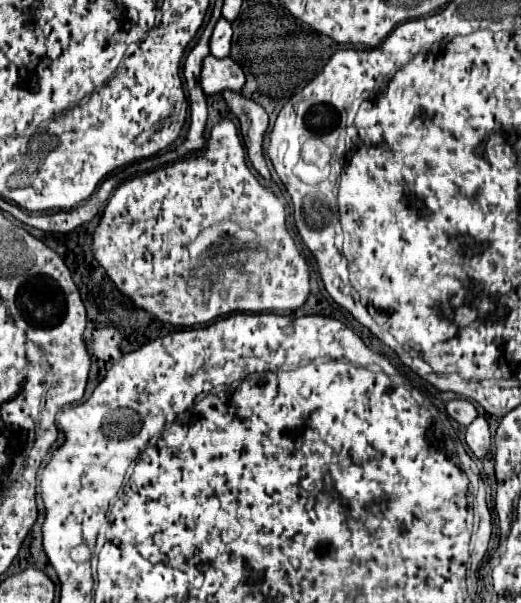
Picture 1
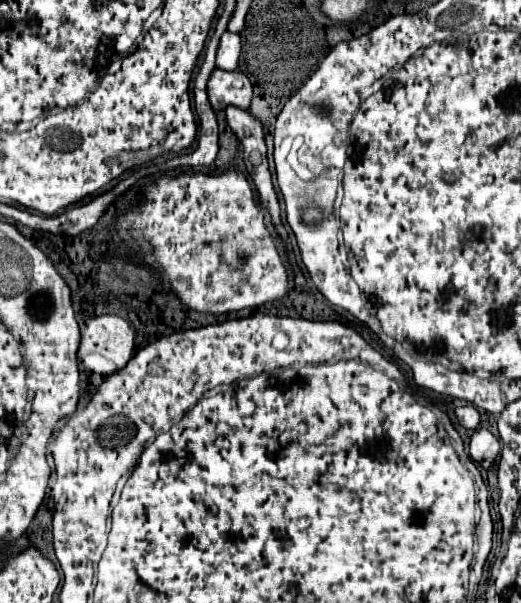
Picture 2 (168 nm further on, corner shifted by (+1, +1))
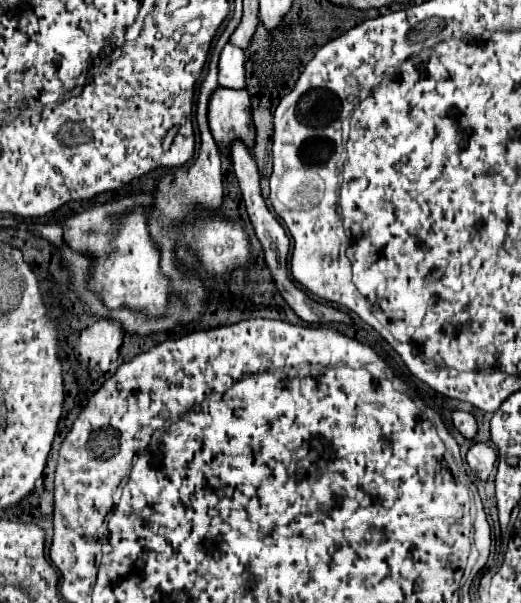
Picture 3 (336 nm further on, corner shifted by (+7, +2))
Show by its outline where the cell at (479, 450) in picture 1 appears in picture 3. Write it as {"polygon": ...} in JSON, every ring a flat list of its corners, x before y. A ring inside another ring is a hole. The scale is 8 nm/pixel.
{"polygon":[[472,443,466,459,468,459,470,469,476,473,476,477,480,481,486,481,488,475,492,473,492,469,494,469,496,451,492,447,488,447,486,443]]}

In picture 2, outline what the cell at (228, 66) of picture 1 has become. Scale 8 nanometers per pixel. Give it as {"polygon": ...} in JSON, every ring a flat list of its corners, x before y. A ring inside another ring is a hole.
{"polygon":[[214,68,208,80,208,98,214,110,226,108,228,104,242,106,244,110,248,110,252,98,252,84,242,72]]}

